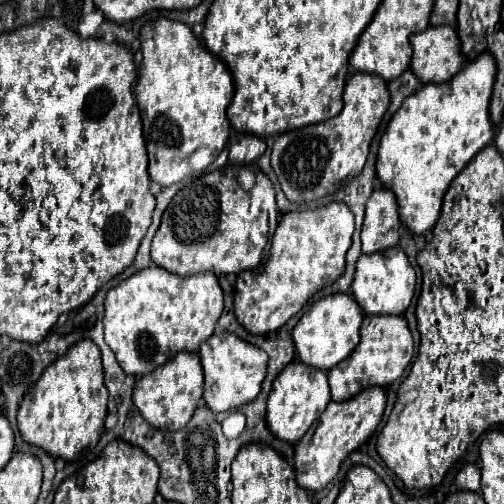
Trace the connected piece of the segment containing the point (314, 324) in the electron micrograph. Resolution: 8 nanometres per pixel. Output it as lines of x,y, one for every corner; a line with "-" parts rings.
331,294
317,300
297,322
291,332
297,356
303,364
319,370
331,370
335,364
345,360
353,348
359,344
359,328
363,322
363,312
355,304
351,294

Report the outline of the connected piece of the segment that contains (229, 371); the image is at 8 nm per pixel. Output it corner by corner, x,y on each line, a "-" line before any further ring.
221,332
221,334
213,334
209,340
201,344
199,356
205,374
203,400
213,412
235,410
255,400
255,396
261,390
261,382
267,374
267,354
261,348
237,338
231,332

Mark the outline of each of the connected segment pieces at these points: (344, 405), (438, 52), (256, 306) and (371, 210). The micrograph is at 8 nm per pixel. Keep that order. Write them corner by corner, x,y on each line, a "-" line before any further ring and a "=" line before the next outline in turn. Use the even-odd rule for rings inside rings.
367,388
343,402
329,402
325,412
315,420
307,434
295,446
295,480
303,490
323,490
339,472
341,462
357,450
377,428
385,410
383,388
=
429,26
411,36
411,46
411,70
421,82
449,82
461,70
461,42
453,26
=
331,202
323,208
289,212
271,238
271,248
259,268
241,272
235,284
235,318
253,334
279,330
305,302
323,286
333,284
345,268
345,254
353,236
353,214
343,202
=
387,188
375,190
371,194
371,200
367,200
365,222
361,228
363,254
383,252
387,248
397,246
399,228
401,228
401,220
397,212
395,194

